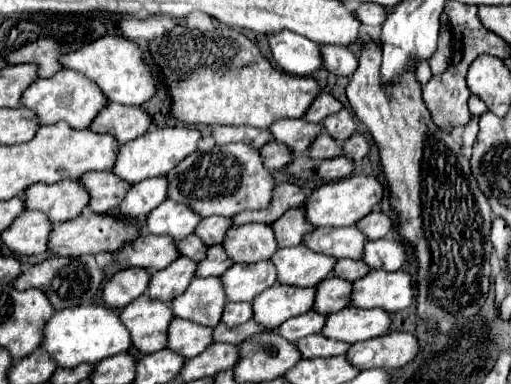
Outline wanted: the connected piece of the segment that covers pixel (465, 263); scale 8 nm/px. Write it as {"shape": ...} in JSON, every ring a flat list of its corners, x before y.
{"shape":[[378,42,362,44,358,68,352,74,346,94,350,106,358,120,368,128,374,142,380,148,380,162,384,166,386,180,390,184,390,204,400,218,400,236,414,246,414,254,418,256,418,316,422,320,434,318,438,320,438,328,442,332,450,332,454,326,462,326,472,314,476,314,490,288,490,226,494,220,492,208,478,188,478,182,472,176,470,162,462,152,462,146,450,136,450,132,442,130,434,124,424,100,422,88,416,78,416,70,410,68,406,74,382,82,380,76,382,64,382,48]]}

